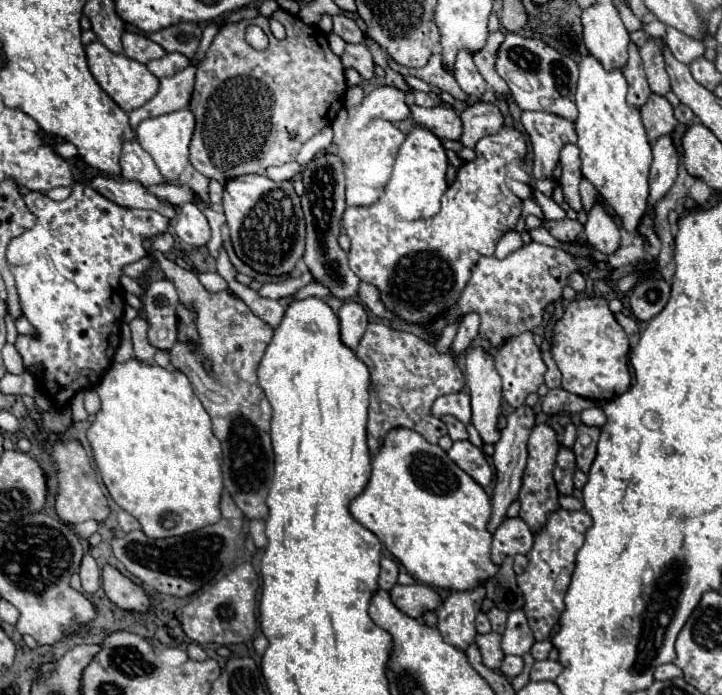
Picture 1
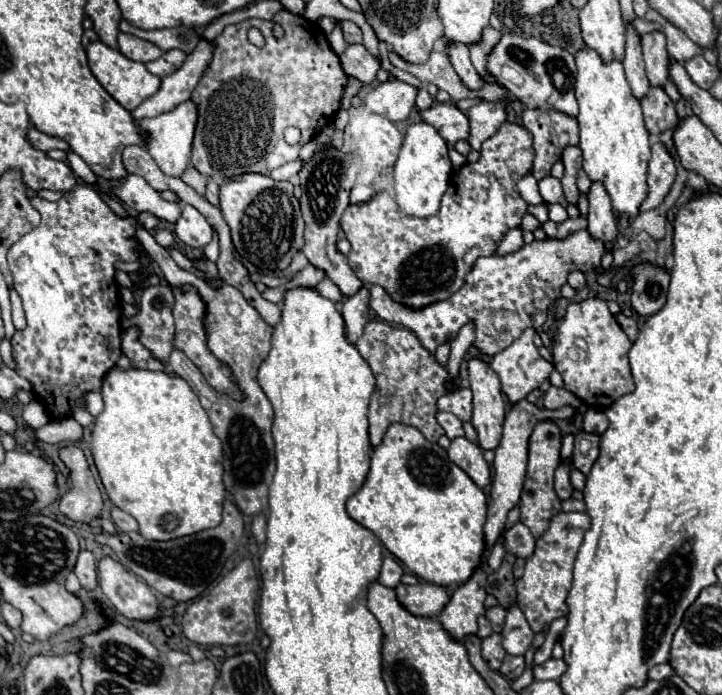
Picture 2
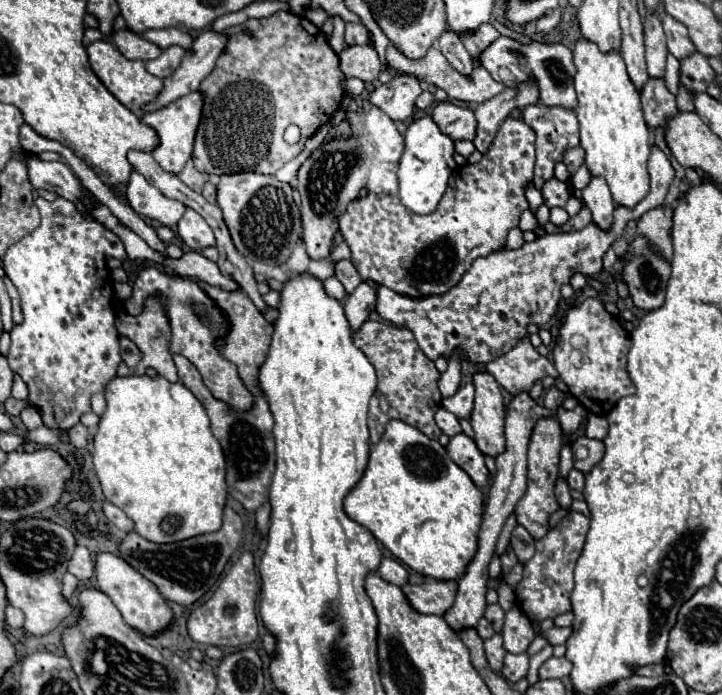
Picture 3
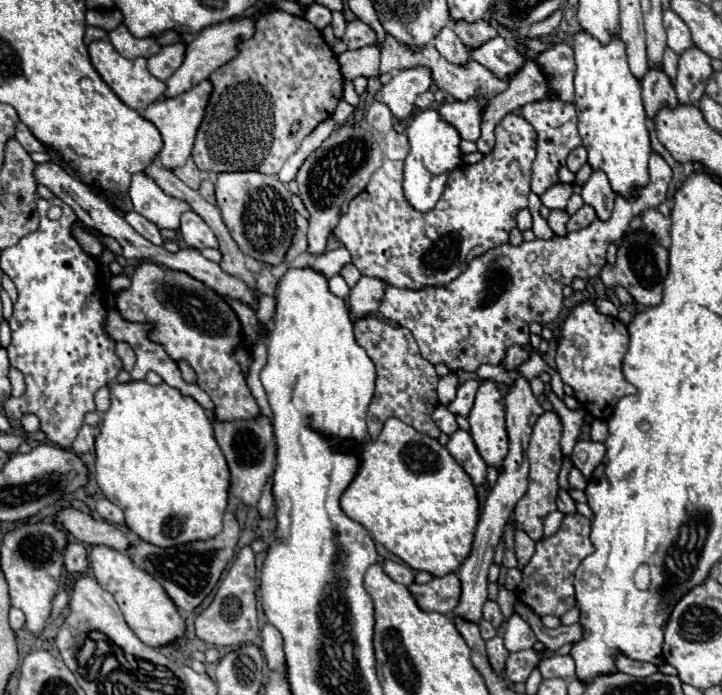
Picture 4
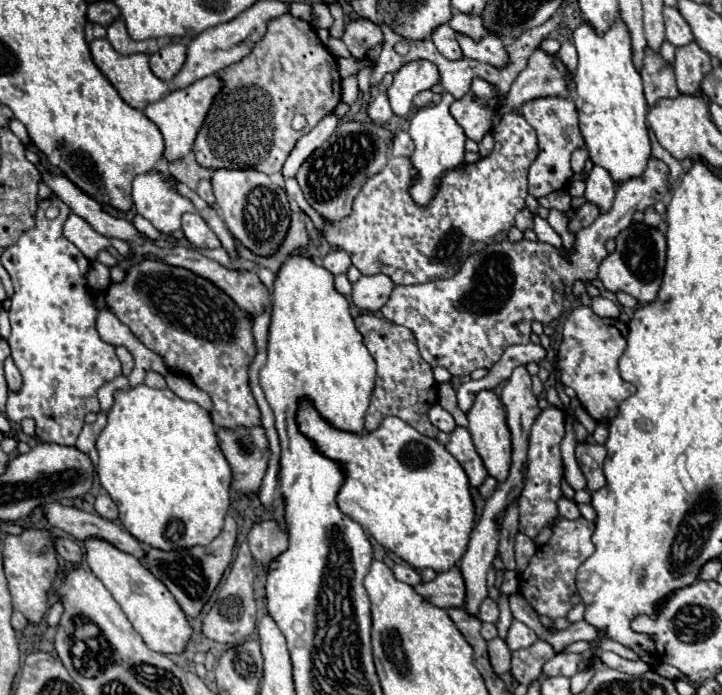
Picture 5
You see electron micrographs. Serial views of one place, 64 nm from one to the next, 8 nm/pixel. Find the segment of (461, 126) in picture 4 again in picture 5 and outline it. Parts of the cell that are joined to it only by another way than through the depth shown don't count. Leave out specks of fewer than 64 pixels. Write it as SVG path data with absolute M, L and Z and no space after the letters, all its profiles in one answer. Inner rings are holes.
M476 78L470 86L470 92L460 100L454 100L450 112L464 128L466 136L474 142L480 142L486 134L494 132L500 104L502 98L498 88L484 78Z

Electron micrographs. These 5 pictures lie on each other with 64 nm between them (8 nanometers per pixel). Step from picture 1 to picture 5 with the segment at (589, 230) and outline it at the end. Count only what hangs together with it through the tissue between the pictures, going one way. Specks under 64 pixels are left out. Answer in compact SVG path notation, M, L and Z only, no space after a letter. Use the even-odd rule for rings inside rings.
M594 166L590 170L590 176L586 180L586 200L600 206L600 212L606 212L612 206L614 200L614 180L610 172L602 166Z

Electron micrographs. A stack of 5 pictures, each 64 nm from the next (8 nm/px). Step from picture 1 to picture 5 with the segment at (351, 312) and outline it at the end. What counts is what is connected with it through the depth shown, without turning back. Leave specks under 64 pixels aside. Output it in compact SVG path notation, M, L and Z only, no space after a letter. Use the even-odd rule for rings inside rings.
M386 274L360 276L360 280L354 284L354 290L352 290L352 302L360 310L378 312L388 302L394 286L396 284Z

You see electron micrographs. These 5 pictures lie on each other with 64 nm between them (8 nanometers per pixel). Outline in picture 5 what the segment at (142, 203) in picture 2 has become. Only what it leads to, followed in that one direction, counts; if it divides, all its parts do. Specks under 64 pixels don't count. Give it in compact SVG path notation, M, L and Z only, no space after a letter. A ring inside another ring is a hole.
M154 170L136 176L132 182L132 198L138 214L150 220L162 234L180 230L182 214L196 212L192 200L178 192L178 184L170 172Z

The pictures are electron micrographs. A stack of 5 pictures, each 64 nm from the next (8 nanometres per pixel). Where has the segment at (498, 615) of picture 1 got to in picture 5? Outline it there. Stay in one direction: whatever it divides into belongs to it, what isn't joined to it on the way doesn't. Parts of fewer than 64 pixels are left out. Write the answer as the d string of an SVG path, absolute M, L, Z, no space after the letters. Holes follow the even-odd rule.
M486 598L482 604L480 604L480 612L478 612L478 618L482 622L494 622L498 620L498 604L490 598Z

